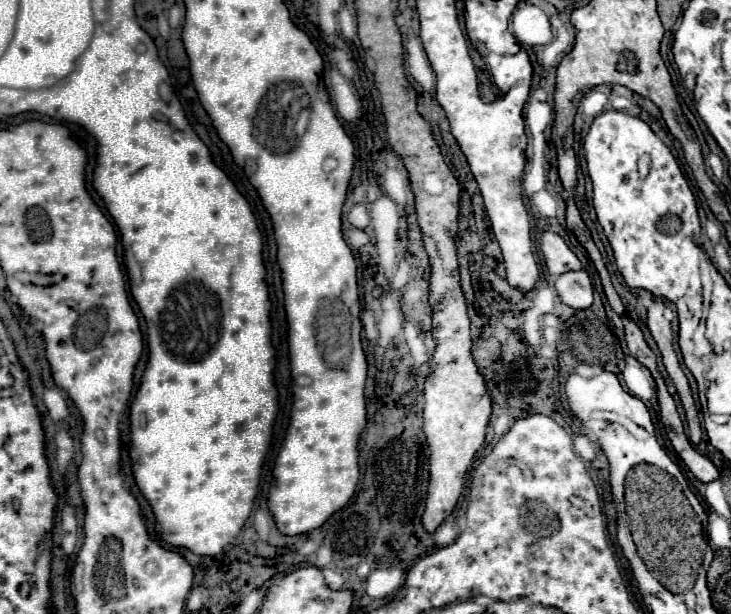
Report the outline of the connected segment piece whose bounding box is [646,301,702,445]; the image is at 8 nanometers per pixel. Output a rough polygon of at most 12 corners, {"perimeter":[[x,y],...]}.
{"perimeter":[[664,303],[648,309],[648,329],[686,411],[690,441],[702,437],[698,411],[674,351]]}

